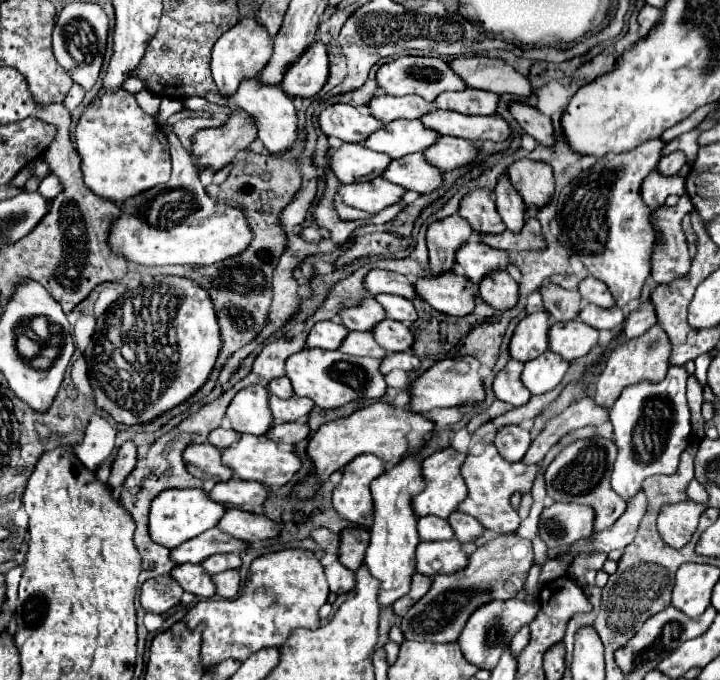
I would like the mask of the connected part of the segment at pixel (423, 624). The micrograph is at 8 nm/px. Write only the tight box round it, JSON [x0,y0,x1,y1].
[401,536,533,642]

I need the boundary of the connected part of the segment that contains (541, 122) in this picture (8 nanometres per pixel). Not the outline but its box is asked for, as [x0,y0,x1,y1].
[509,102,553,146]

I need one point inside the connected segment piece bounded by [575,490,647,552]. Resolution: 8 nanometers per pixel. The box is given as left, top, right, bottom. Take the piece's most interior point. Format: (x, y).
(623, 531)

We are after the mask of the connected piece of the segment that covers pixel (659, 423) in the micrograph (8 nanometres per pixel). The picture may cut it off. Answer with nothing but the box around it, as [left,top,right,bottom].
[609,366,691,500]

